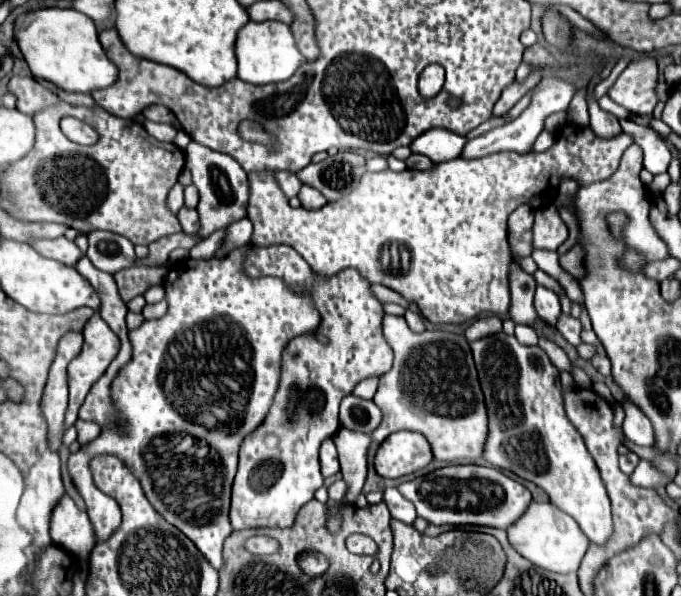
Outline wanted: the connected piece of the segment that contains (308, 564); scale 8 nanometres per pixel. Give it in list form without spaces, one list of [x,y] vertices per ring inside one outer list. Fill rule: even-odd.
[[[305,553],[303,561],[299,557],[299,567],[303,569],[303,573],[307,573],[309,577],[319,577],[327,571],[329,567],[329,559],[321,553]]]

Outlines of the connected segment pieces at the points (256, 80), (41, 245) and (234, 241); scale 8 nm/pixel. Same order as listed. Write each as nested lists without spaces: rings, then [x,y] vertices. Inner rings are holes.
[[[249,21],[247,27],[239,31],[239,39],[235,41],[235,57],[237,57],[237,77],[253,85],[285,81],[305,61],[305,57],[295,47],[291,29],[281,21],[263,21],[263,23]]]
[[[59,237],[59,239],[35,239],[35,243],[29,243],[35,251],[39,251],[39,255],[43,257],[49,257],[49,259],[55,259],[55,261],[61,261],[65,265],[75,265],[79,259],[81,259],[81,251],[79,247],[65,239],[65,237]]]
[[[241,219],[241,221],[231,223],[231,225],[225,229],[225,237],[223,237],[221,249],[229,253],[231,249],[237,249],[237,247],[247,245],[249,239],[251,239],[251,233],[253,233],[253,225],[251,225],[249,219]]]

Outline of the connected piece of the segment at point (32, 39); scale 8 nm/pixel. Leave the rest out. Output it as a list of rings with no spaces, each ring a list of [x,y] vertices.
[[[45,7],[21,13],[15,19],[15,41],[31,73],[59,85],[63,91],[91,93],[93,89],[109,87],[117,79],[117,69],[97,39],[95,23],[75,9]]]

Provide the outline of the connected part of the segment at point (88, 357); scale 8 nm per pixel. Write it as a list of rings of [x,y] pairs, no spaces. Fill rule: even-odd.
[[[95,313],[89,323],[83,329],[83,351],[79,353],[79,357],[75,357],[69,363],[69,409],[67,409],[67,417],[65,417],[65,427],[71,427],[77,421],[77,411],[87,395],[87,391],[91,389],[91,385],[105,373],[105,369],[109,367],[111,359],[115,359],[115,355],[119,353],[119,337],[109,329],[109,325],[101,319],[99,313]]]

